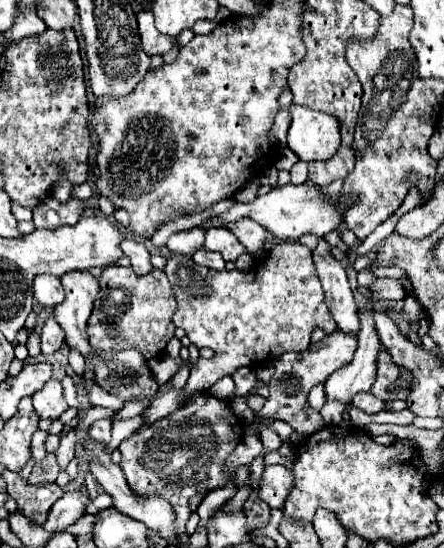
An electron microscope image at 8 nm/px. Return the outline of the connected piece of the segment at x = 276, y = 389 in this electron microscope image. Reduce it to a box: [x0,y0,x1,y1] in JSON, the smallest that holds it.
[258,329,358,436]

